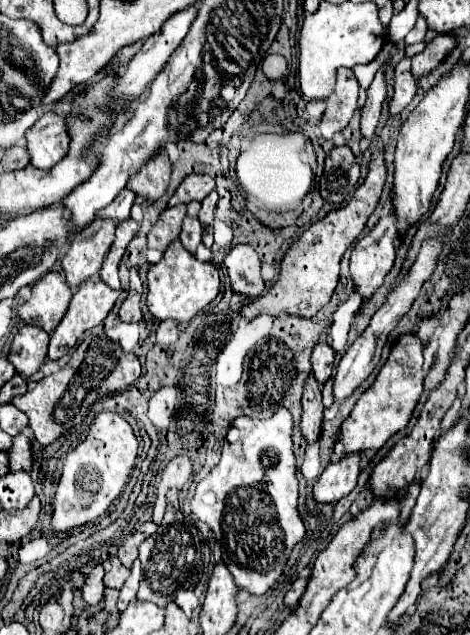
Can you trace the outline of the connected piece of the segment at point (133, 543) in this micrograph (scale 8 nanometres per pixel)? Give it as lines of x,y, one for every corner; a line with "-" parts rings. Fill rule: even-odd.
138,531
138,533
134,533
132,537
128,537
128,539
120,545
120,549
118,549
118,559
122,561
124,567
128,567
128,569
132,567
134,559
138,557
138,547
140,547
140,543
142,543
146,537
148,537
146,531

